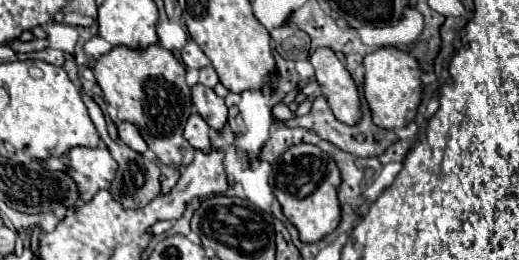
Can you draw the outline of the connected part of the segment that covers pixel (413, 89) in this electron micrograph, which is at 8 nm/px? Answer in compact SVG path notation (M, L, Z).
M379 48L365 56L365 98L373 112L373 122L379 128L393 130L403 128L405 124L415 120L421 96L423 96L423 82L421 82L421 68L415 56L397 50L397 48Z

